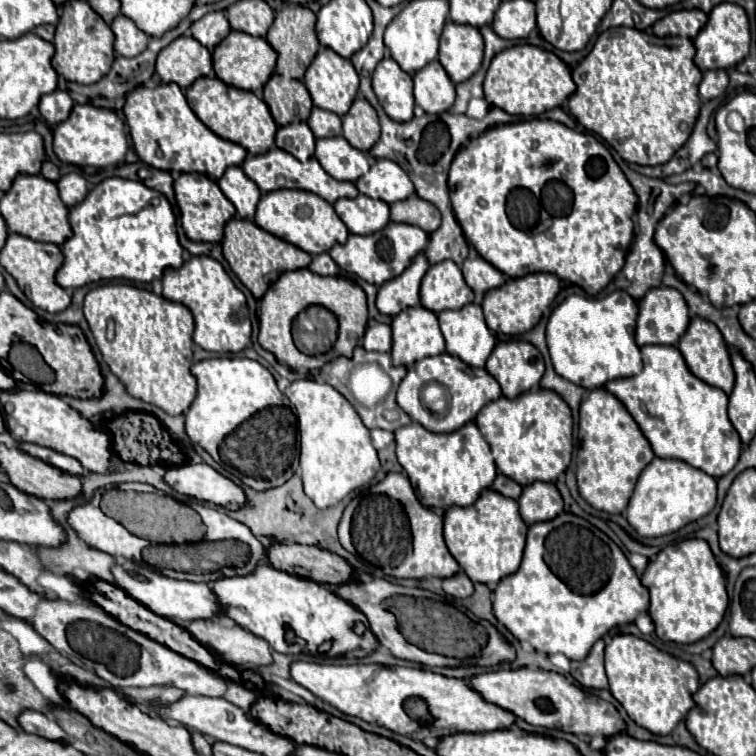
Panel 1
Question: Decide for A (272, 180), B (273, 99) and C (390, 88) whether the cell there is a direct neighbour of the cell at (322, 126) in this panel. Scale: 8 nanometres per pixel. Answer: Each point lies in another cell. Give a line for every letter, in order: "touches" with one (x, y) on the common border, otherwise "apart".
A: apart
B: touches (310, 113)
C: apart

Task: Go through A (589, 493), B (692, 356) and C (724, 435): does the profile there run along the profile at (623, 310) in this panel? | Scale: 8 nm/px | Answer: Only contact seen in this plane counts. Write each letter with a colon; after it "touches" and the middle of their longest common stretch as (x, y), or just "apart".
A: touches (595, 388)
B: apart
C: touches (618, 378)

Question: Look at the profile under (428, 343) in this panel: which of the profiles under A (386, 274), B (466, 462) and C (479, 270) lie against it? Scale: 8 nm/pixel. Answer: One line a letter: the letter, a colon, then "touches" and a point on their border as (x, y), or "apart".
A: apart
B: apart
C: apart

